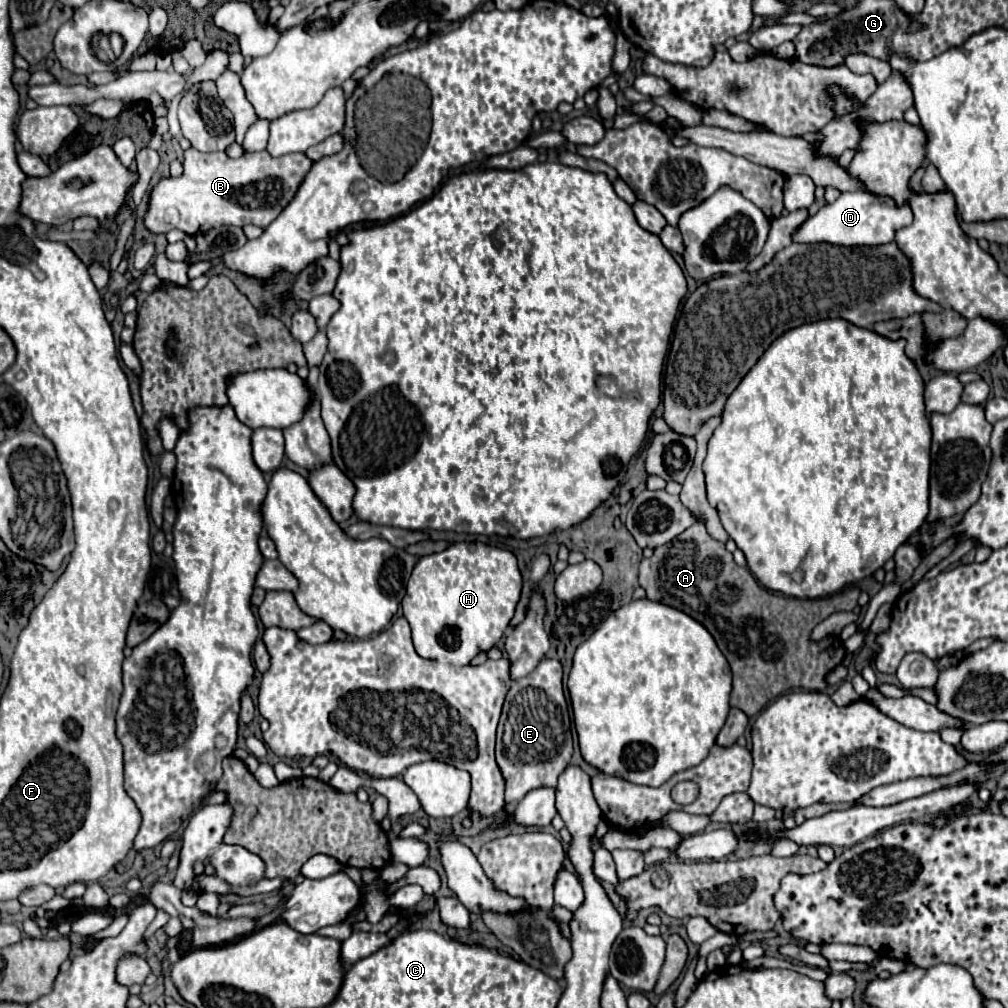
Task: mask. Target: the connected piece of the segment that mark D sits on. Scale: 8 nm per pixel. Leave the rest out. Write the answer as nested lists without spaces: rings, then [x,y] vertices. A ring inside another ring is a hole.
[[[853,191],[853,193],[841,193],[841,197],[835,203],[821,207],[817,211],[817,215],[809,217],[807,223],[803,223],[803,227],[799,227],[799,231],[795,231],[793,239],[797,243],[827,241],[827,243],[845,245],[845,247],[883,245],[883,243],[891,243],[895,239],[895,233],[901,227],[911,225],[911,221],[913,221],[913,213],[911,213],[909,203],[897,205],[887,195]]]

